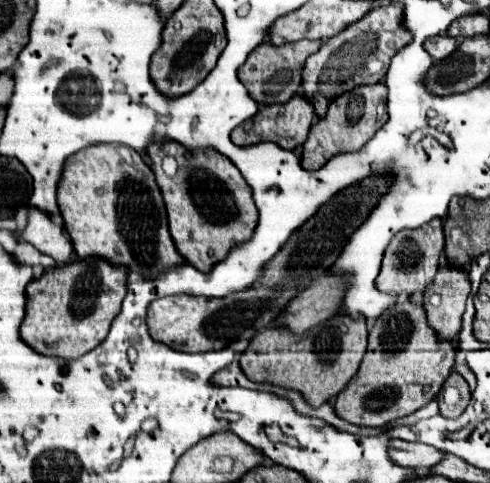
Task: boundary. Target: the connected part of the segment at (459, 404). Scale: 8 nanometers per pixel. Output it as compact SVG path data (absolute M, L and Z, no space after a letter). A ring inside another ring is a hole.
M450 373L438 397L442 417L446 419L460 417L460 413L464 413L464 409L468 407L468 401L470 401L468 383L458 373Z

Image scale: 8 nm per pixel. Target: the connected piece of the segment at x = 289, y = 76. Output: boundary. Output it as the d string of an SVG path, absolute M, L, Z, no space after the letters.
M300 39L294 43L286 43L282 47L274 47L270 43L258 45L250 55L248 61L238 69L238 77L248 89L250 97L260 103L260 105L272 105L272 103L286 103L294 95L302 93L302 69L304 61L320 49L322 41L310 41L310 39Z

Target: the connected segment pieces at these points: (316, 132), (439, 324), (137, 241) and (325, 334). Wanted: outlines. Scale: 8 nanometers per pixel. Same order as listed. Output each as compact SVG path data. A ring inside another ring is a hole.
M382 83L356 87L340 97L336 97L328 107L326 117L312 125L310 135L308 135L306 143L302 145L302 155L300 155L302 167L308 171L316 171L326 161L330 161L334 155L362 149L372 139L372 135L388 121L386 111L382 111L382 119L378 117L378 105L382 105L382 107L386 105L386 87Z
M448 265L440 267L424 295L428 325L436 331L440 341L454 341L458 337L468 295L470 295L468 273Z
M116 143L92 145L76 155L72 155L66 165L58 185L58 203L64 219L64 231L68 233L74 251L78 257L104 257L116 267L126 267L128 273L140 273L140 277L160 277L168 269L184 263L184 257L178 253L166 219L166 207L160 195L160 189L154 181L152 169L144 163L144 157L130 147Z
M334 315L304 335L288 333L282 327L272 327L254 335L248 349L240 357L240 367L250 381L296 389L310 407L320 407L322 403L334 401L334 397L356 375L366 353L366 339L366 321L354 321L348 315Z

